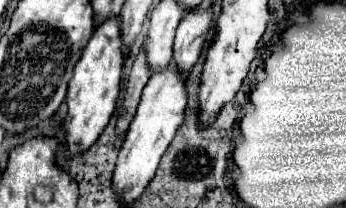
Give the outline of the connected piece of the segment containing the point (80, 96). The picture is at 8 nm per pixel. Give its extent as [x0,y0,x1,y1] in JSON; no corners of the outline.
[63,16,125,154]

